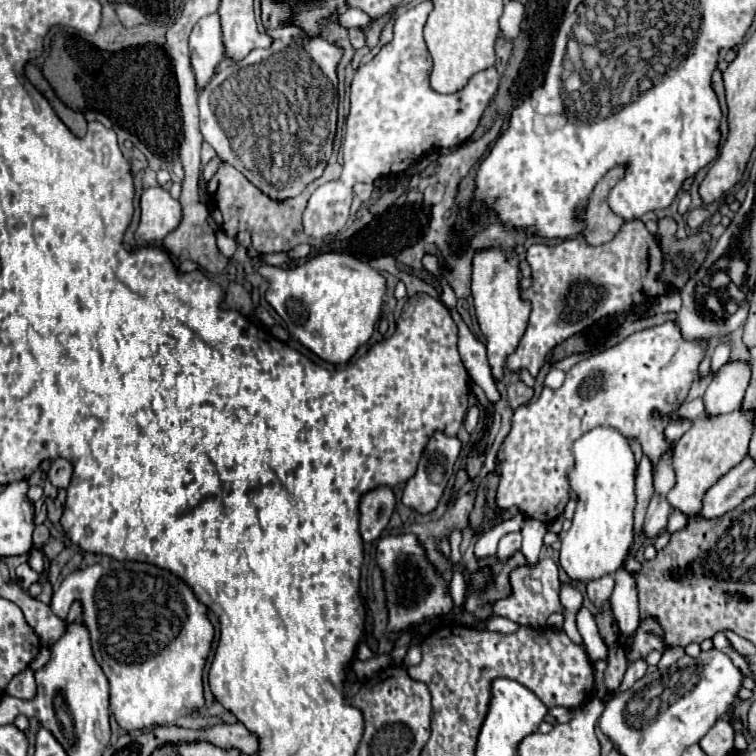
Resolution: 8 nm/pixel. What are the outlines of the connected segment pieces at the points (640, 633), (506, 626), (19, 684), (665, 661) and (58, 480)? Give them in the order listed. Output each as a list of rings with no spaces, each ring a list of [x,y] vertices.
[[[642,617],[630,641],[620,633],[618,645],[624,649],[628,663],[644,659],[650,651],[664,651],[668,647],[662,637],[662,627],[654,621],[654,617]]]
[[[494,617],[494,619],[490,619],[490,623],[488,623],[488,631],[498,631],[498,633],[516,633],[518,631],[518,623],[514,623],[514,621],[510,621],[510,619],[504,619],[504,617]]]
[[[26,669],[22,673],[18,673],[10,685],[6,687],[6,693],[18,699],[32,699],[36,693],[36,683],[34,683],[34,673],[32,669]]]
[[[668,647],[668,649],[662,653],[662,659],[660,659],[660,663],[658,663],[658,669],[670,667],[670,665],[676,663],[682,655],[684,655],[684,649],[682,649],[682,647]]]
[[[56,459],[48,471],[48,479],[54,487],[62,487],[66,489],[70,485],[70,477],[72,477],[72,463],[66,459]]]

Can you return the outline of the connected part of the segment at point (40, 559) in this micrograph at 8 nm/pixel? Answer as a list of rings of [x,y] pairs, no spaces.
[[[32,549],[30,555],[28,555],[28,565],[30,565],[36,573],[42,573],[42,571],[44,571],[44,555],[42,555],[42,551]]]

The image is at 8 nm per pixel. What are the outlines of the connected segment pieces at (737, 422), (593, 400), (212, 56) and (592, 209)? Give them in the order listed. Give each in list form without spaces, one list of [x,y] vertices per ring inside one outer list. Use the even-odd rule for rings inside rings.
[[[738,407],[734,413],[722,413],[718,417],[702,413],[700,417],[692,419],[690,429],[674,445],[672,467],[676,471],[676,487],[668,491],[666,495],[668,503],[686,515],[698,513],[706,489],[710,489],[724,473],[728,473],[748,455],[748,443],[752,433],[754,433],[754,409],[746,413],[746,409]]]
[[[664,321],[660,325],[628,335],[624,341],[598,355],[590,355],[578,361],[566,373],[566,381],[560,389],[552,391],[544,387],[536,401],[522,405],[514,411],[510,435],[504,441],[504,447],[498,455],[498,473],[500,473],[500,485],[496,491],[498,507],[506,509],[516,505],[520,513],[542,523],[552,523],[554,519],[558,519],[570,499],[568,473],[570,465],[574,465],[570,445],[574,445],[574,441],[578,441],[582,433],[588,433],[598,425],[618,429],[618,433],[622,433],[628,441],[638,441],[642,445],[644,455],[652,461],[652,467],[658,465],[658,457],[662,457],[662,449],[666,449],[666,437],[662,437],[662,429],[666,429],[670,421],[682,419],[676,415],[676,411],[686,401],[690,385],[698,373],[698,365],[706,355],[708,341],[686,341],[676,321]]]
[[[218,13],[202,17],[190,33],[190,65],[196,77],[196,89],[204,89],[216,67],[226,59],[226,45],[222,45],[222,23]]]
[[[614,167],[610,169],[602,179],[600,183],[594,187],[592,195],[590,195],[590,201],[586,203],[586,207],[580,211],[578,219],[584,223],[584,231],[582,231],[582,237],[586,239],[588,245],[602,245],[606,241],[610,241],[618,229],[622,227],[624,219],[618,217],[606,197],[610,193],[610,189],[624,177],[624,167]]]

